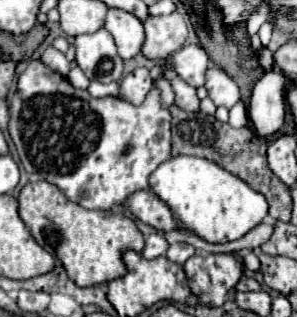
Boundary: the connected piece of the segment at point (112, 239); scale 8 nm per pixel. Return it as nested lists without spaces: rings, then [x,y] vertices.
[[[48,181],[26,183],[22,187],[18,195],[18,213],[38,245],[58,257],[68,277],[80,287],[92,287],[122,277],[126,273],[122,253],[128,249],[142,251],[144,245],[144,237],[132,219],[118,213],[84,209],[68,201],[64,193]]]

